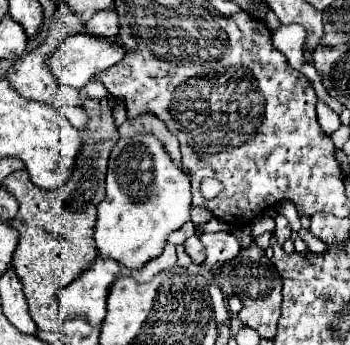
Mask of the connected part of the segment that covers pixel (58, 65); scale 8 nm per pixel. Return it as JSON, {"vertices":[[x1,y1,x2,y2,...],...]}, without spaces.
{"vertices":[[82,33,82,35,68,37,54,51,54,55,50,57,48,63,60,85,82,89,88,81,94,79,94,75,98,75,98,71,104,71,106,67,118,63,122,59,122,55,126,55,126,47,118,47,118,43,114,43,114,39,94,39,94,35]]}

